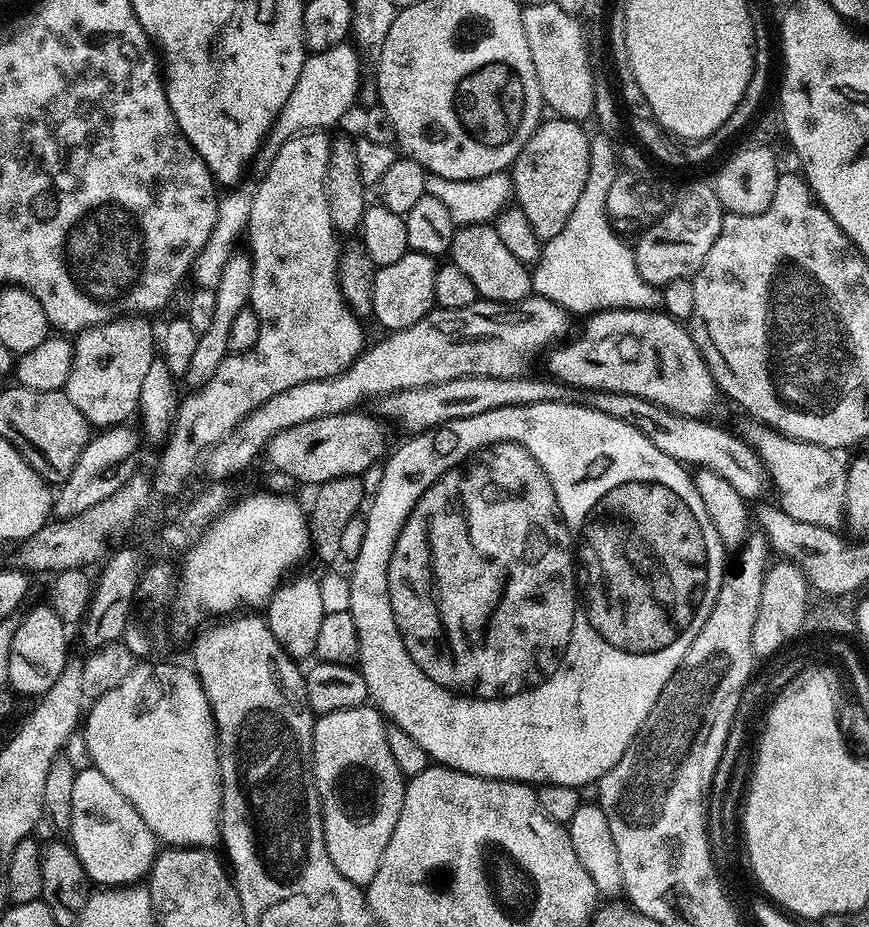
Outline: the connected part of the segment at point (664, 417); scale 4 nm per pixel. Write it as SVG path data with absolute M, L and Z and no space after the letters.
M533 374L523 376L511 376L510 378L494 378L492 375L484 376L484 408L485 410L498 410L499 408L513 408L514 406L530 406L538 402L562 402L563 404L581 404L590 410L598 410L610 418L618 418L618 422L626 422L634 426L662 454L670 458L679 460L685 466L693 466L705 472L713 472L721 478L726 478L730 486L736 484L736 476L752 488L756 480L748 480L748 472L740 468L740 460L732 460L731 431L723 432L716 424L707 424L709 421L704 418L696 419L694 417L680 416L670 409L664 408L654 401L648 401L644 397L636 397L630 393L616 393L603 391L587 391L582 388L575 388L557 378L550 380L539 380Z

